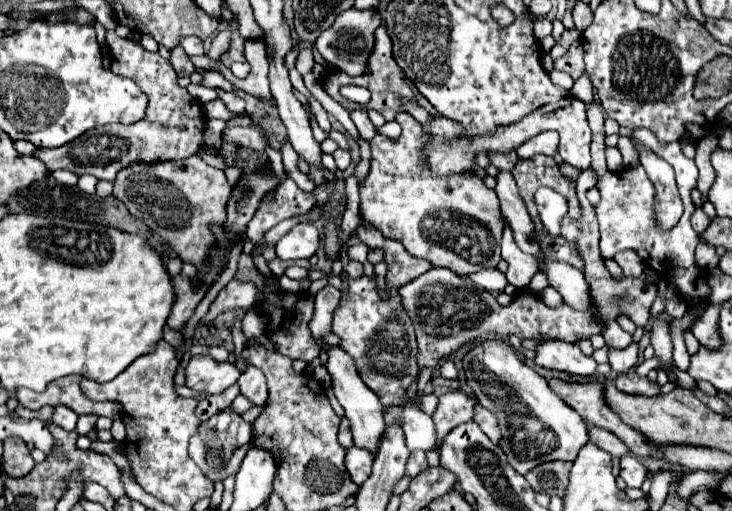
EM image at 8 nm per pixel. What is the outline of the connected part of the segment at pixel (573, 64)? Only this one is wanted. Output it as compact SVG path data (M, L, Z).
M575 42L575 44L569 48L567 56L555 58L555 68L567 72L571 78L577 80L577 78L585 72L585 62L583 62L583 48L581 48L581 42Z

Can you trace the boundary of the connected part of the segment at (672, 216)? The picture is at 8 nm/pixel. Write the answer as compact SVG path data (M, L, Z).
M635 142L635 148L639 150L641 166L645 168L649 180L653 182L656 189L654 212L657 225L662 230L670 230L680 220L684 211L682 200L677 192L677 184L675 184L673 166L637 142Z

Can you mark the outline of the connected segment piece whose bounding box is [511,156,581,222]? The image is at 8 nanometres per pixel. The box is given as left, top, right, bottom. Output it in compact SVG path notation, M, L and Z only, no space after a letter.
M533 156L529 160L517 160L515 168L511 170L517 186L519 186L519 194L531 214L531 220L535 222L533 216L533 194L539 186L549 186L555 192L563 194L569 202L569 216L571 218L581 218L581 204L577 200L575 194L575 186L571 182L567 182L561 172L559 166L555 164L555 160L551 156Z

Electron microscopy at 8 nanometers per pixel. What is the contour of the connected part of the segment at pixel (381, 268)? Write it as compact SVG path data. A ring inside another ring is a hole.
M381 262L381 264L375 266L377 282L379 282L381 288L385 288L385 290L391 292L391 300L381 300L379 294L377 294L377 282L369 280L367 276L359 278L359 280L351 280L351 278L343 280L343 290L341 290L343 298L341 298L341 302L339 302L337 310L335 310L335 316L333 316L333 332L341 338L341 348L355 360L361 380L379 396L381 404L383 406L403 406L405 400L407 400L405 392L407 392L409 384L413 384L413 380L417 378L417 342L415 342L413 324L411 324L411 320L407 318L407 312L401 306L401 298L399 298L397 290L385 286L385 272L387 272L385 262ZM395 322L399 326L403 326L403 332L385 336L387 328L391 328Z

